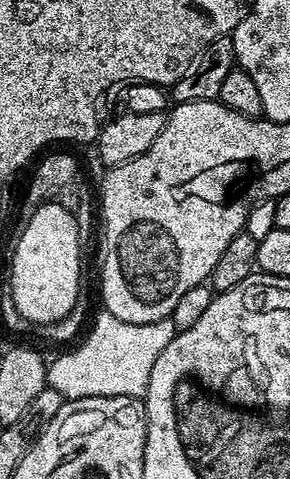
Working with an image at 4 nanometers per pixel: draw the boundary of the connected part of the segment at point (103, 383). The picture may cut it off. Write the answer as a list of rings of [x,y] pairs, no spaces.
[[[101,310],[96,320],[90,323],[92,332],[83,336],[84,344],[60,355],[56,360],[48,363],[47,386],[52,387],[65,400],[85,399],[86,397],[134,397],[143,399],[148,393],[150,385],[150,369],[154,369],[154,361],[158,361],[158,353],[170,345],[170,341],[177,333],[171,317],[159,319],[153,323],[127,323],[114,317],[109,311]]]

